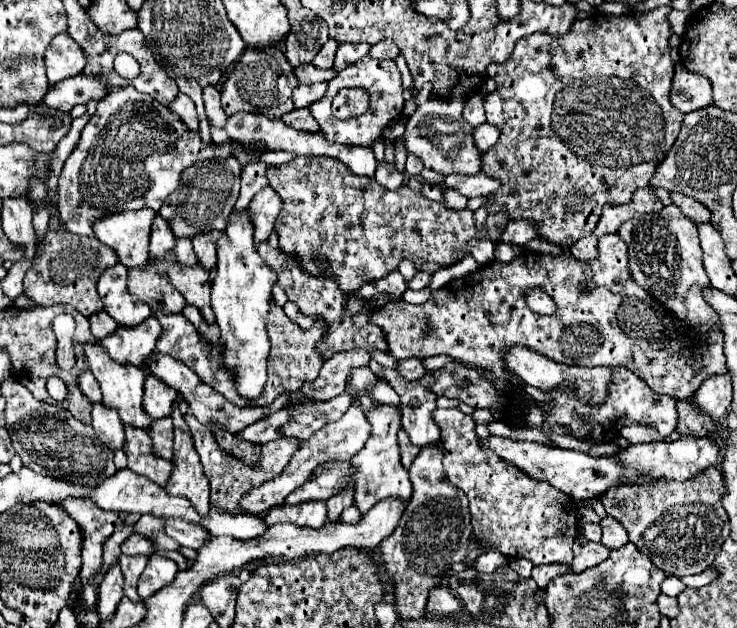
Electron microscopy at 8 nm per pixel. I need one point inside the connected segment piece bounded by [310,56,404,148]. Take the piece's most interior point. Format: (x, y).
(381, 77)

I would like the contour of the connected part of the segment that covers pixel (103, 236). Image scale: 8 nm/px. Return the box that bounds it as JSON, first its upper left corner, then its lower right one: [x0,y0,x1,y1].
[94,208,158,268]

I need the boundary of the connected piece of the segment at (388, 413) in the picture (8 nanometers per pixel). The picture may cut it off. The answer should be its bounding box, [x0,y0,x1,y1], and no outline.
[352,406,412,514]

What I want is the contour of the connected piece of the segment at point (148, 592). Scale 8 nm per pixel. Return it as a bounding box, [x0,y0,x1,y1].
[138,554,178,600]

